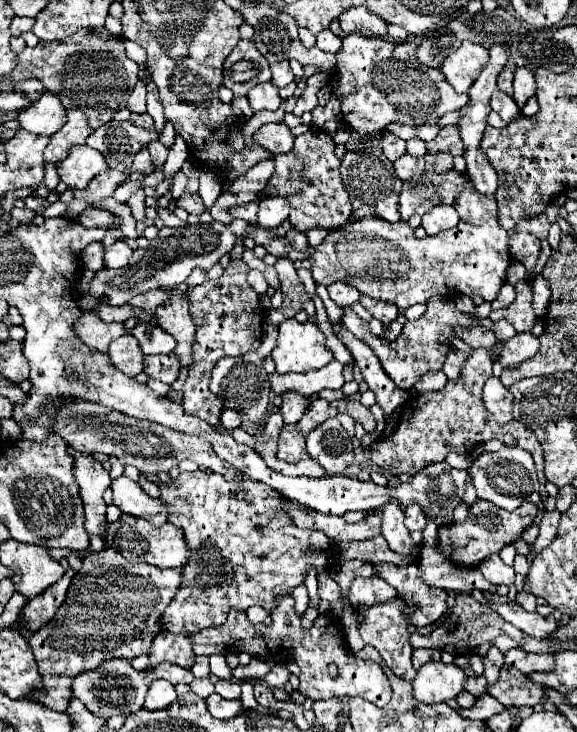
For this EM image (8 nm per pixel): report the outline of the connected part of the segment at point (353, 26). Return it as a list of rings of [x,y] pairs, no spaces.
[[[348,8],[348,12],[342,12],[338,20],[340,20],[342,36],[348,36],[352,32],[362,32],[368,36],[388,34],[386,22],[380,20],[380,16],[368,12],[366,8]]]

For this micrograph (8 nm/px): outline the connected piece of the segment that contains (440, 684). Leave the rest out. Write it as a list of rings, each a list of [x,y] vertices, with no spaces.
[[[428,662],[418,670],[414,686],[414,698],[422,704],[440,704],[456,698],[466,684],[466,672],[456,664]]]

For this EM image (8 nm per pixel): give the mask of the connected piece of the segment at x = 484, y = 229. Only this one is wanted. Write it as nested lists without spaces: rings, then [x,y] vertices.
[[[468,184],[466,190],[454,200],[454,208],[460,214],[460,222],[454,228],[424,240],[416,238],[414,230],[406,226],[404,220],[394,224],[386,220],[376,220],[376,216],[354,220],[352,224],[330,232],[322,240],[322,244],[314,246],[310,254],[312,276],[318,284],[324,286],[336,280],[352,284],[360,294],[368,294],[374,300],[388,300],[398,308],[410,308],[418,302],[428,302],[432,296],[448,296],[448,294],[466,294],[470,298],[482,296],[484,300],[492,302],[498,296],[500,286],[506,282],[506,270],[512,262],[508,250],[508,234],[498,224],[496,218],[496,198],[484,196],[476,192],[472,184]]]

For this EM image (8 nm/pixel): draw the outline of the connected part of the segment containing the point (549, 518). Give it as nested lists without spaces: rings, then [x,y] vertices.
[[[546,510],[546,512],[542,514],[540,534],[538,534],[536,542],[532,544],[532,552],[540,552],[542,548],[546,548],[546,546],[556,538],[558,524],[560,524],[560,512],[558,512],[558,510]]]

